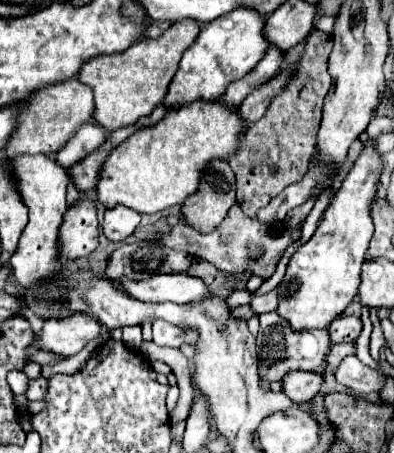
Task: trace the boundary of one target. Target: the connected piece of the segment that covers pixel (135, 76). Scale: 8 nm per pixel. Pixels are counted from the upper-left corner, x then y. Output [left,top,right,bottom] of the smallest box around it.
[77,21,197,131]

